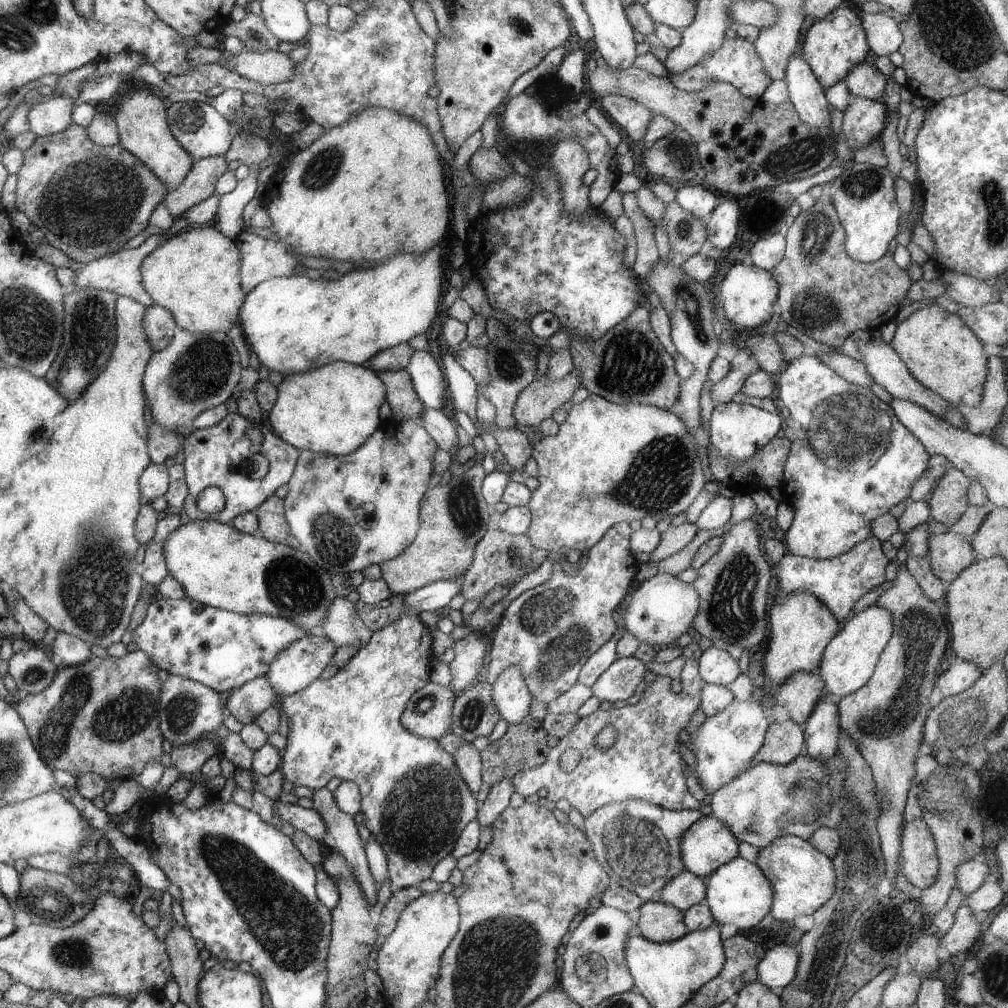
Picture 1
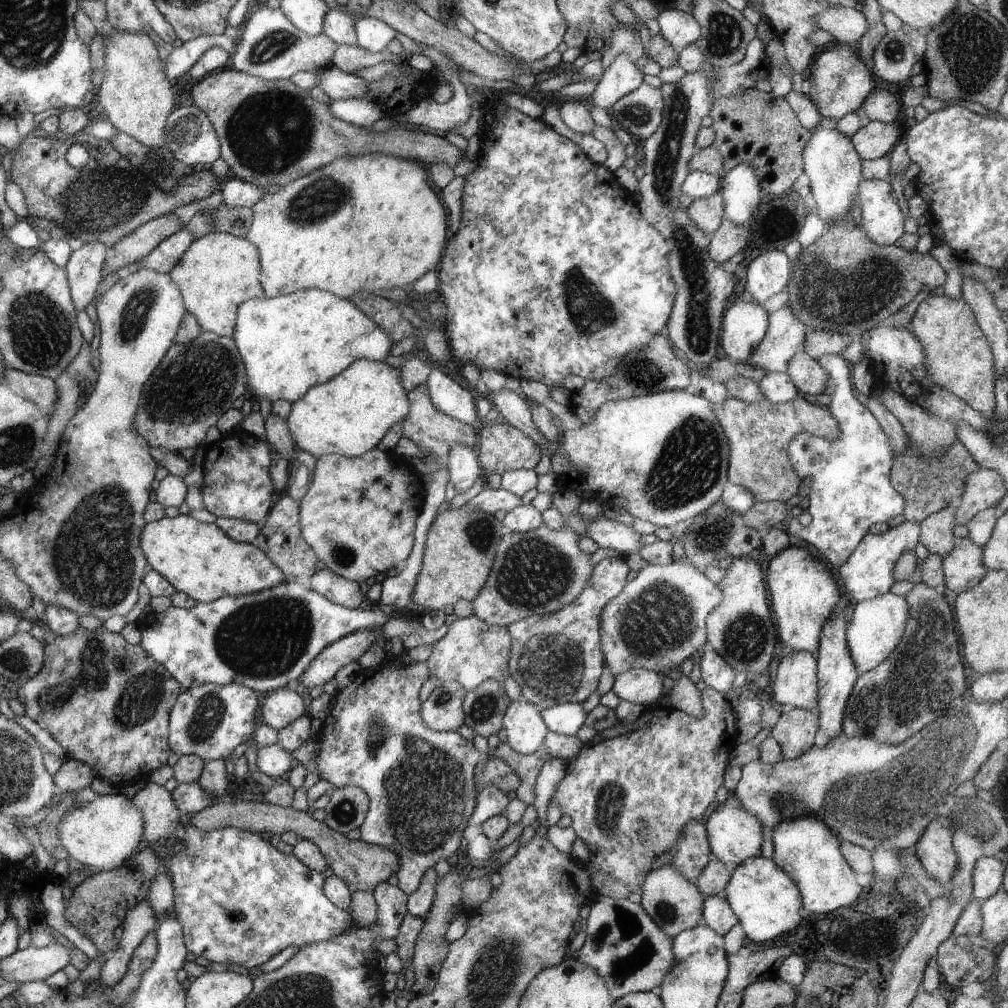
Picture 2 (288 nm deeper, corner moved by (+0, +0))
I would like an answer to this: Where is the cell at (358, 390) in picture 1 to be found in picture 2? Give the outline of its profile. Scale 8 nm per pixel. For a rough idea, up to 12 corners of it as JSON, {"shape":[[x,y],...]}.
{"shape":[[357,360],[291,404],[299,452],[361,458],[411,402]]}

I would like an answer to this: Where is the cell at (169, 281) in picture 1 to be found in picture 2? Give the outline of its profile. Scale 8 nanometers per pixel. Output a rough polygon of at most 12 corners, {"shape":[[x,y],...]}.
{"shape":[[211,230],[169,274],[187,308],[175,344],[231,338],[265,298],[259,250]]}

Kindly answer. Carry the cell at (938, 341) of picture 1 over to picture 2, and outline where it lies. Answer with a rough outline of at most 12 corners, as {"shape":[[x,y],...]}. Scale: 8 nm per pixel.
{"shape":[[927,296],[913,334],[927,370],[993,416],[991,346],[967,302]]}

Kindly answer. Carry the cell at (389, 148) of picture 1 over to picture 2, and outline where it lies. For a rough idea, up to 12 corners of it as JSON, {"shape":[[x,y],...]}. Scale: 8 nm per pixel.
{"shape":[[341,158],[251,208],[265,298],[419,288],[415,162]]}

